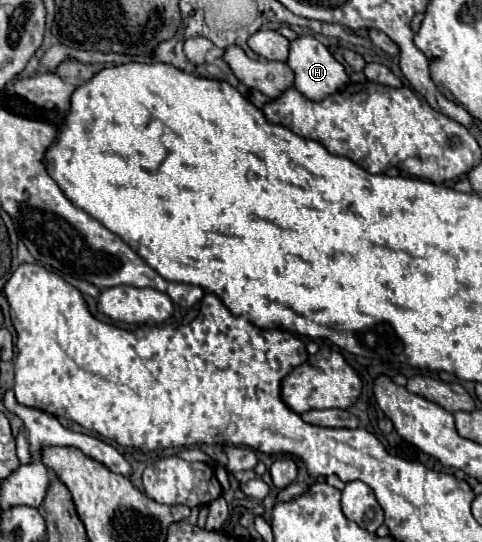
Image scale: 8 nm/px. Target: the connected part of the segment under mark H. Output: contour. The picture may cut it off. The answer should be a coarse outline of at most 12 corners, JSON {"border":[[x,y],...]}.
{"border":[[312,36],[290,44],[294,88],[324,100],[350,82],[344,66]]}

